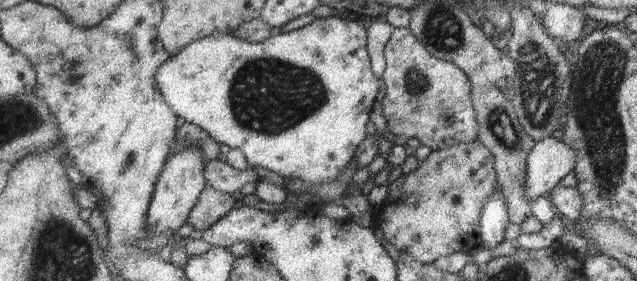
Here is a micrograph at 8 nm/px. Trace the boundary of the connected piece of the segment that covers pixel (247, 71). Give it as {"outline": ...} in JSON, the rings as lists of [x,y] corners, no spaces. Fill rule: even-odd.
{"outline":[[[327,16],[317,18],[313,23],[305,27],[271,36],[267,41],[251,43],[242,40],[235,34],[221,34],[200,39],[187,46],[185,50],[167,60],[160,68],[156,77],[160,90],[163,92],[167,103],[174,108],[174,112],[183,117],[185,121],[202,127],[214,140],[225,143],[230,148],[239,149],[247,162],[255,167],[264,167],[274,171],[284,179],[293,177],[305,181],[308,186],[316,186],[337,179],[342,171],[353,161],[357,155],[359,146],[368,138],[367,125],[371,121],[371,111],[379,93],[379,79],[372,70],[372,61],[369,59],[368,31],[355,21],[347,18]]]}

